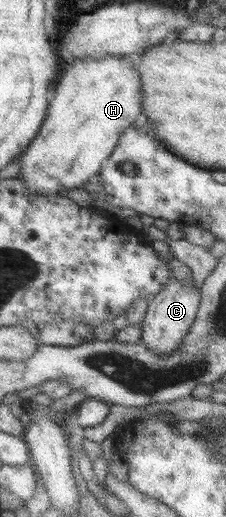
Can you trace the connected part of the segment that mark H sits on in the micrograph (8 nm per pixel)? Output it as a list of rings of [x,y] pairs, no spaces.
[[[111,55],[111,57],[103,58],[85,58],[82,60],[77,60],[72,66],[65,67],[63,75],[59,78],[59,83],[56,86],[56,96],[52,99],[52,104],[50,105],[50,116],[47,118],[46,124],[43,126],[42,132],[39,137],[35,139],[34,143],[30,145],[30,148],[21,155],[21,159],[24,161],[24,172],[22,177],[27,181],[28,186],[32,192],[37,192],[38,194],[62,194],[63,196],[68,196],[68,191],[75,188],[83,188],[89,181],[95,181],[100,179],[101,173],[104,170],[104,165],[106,161],[115,153],[118,148],[120,141],[124,137],[124,133],[127,129],[133,127],[135,121],[139,121],[139,117],[145,113],[145,97],[143,89],[143,77],[142,73],[139,73],[139,68],[133,65],[131,61],[127,63],[127,57],[119,57],[119,55]]]

